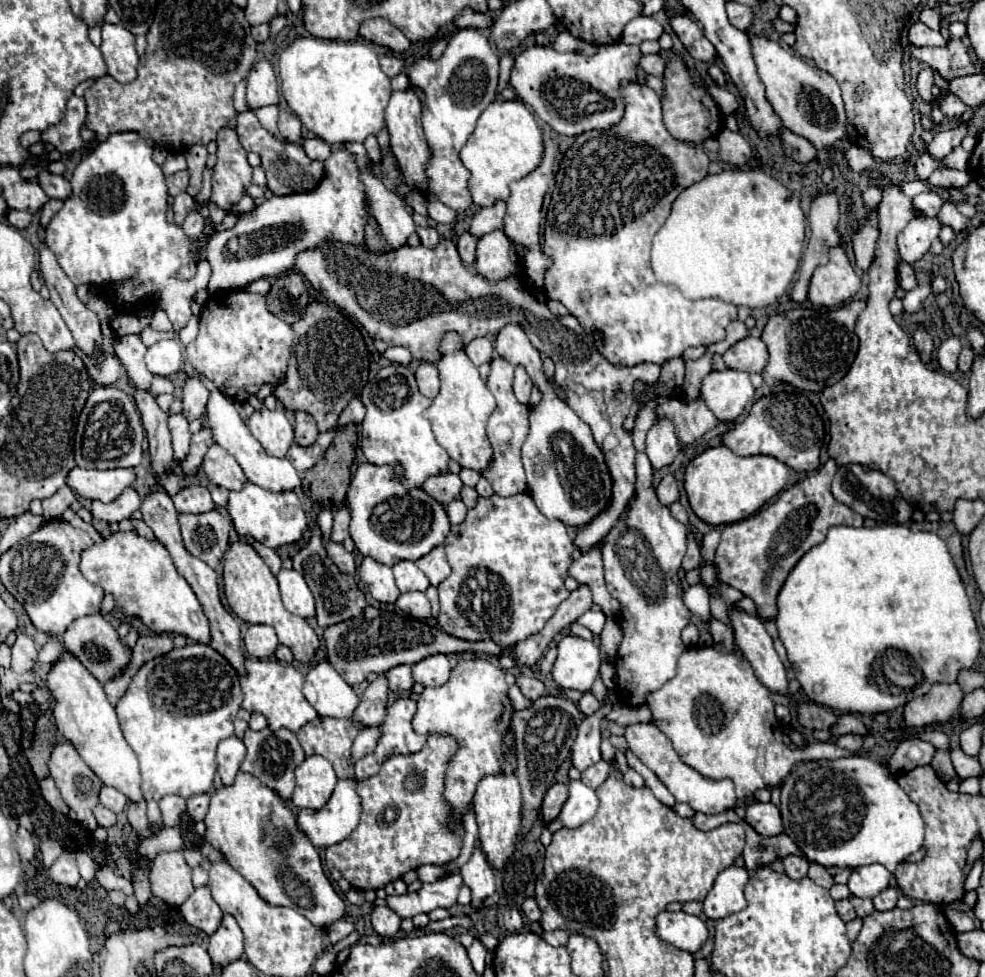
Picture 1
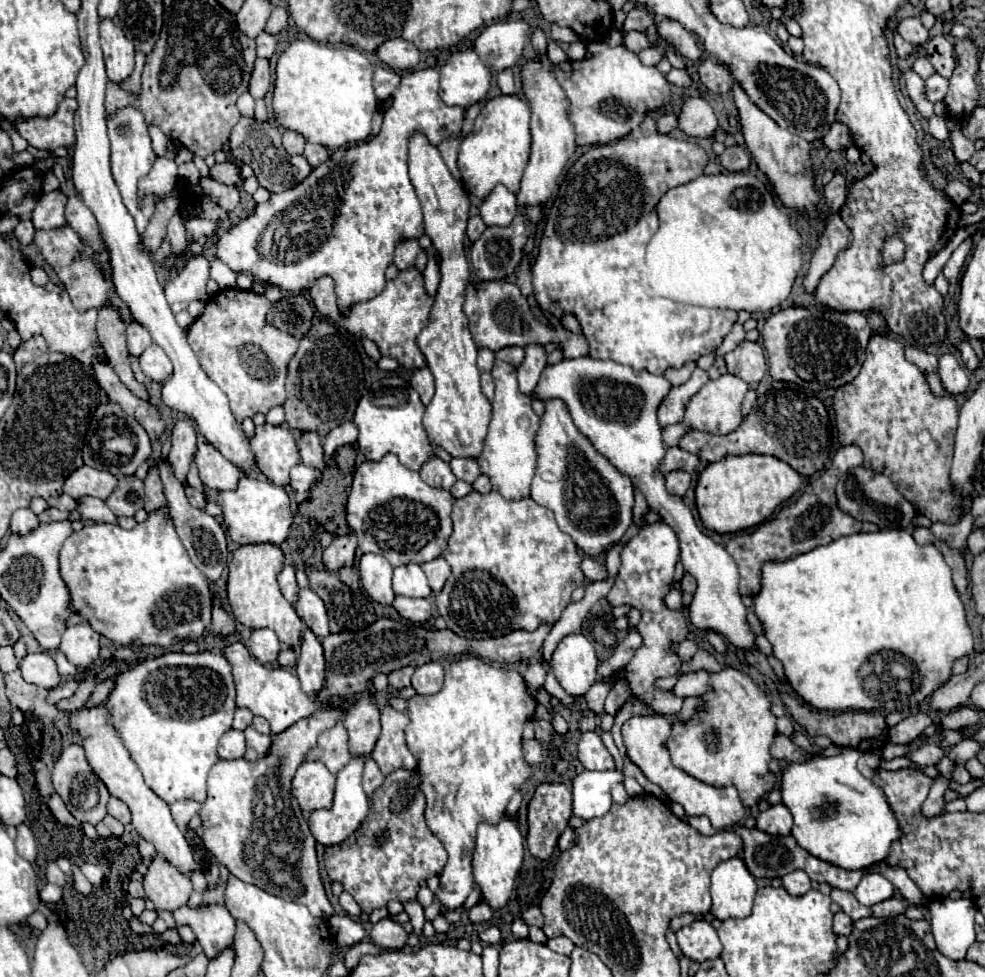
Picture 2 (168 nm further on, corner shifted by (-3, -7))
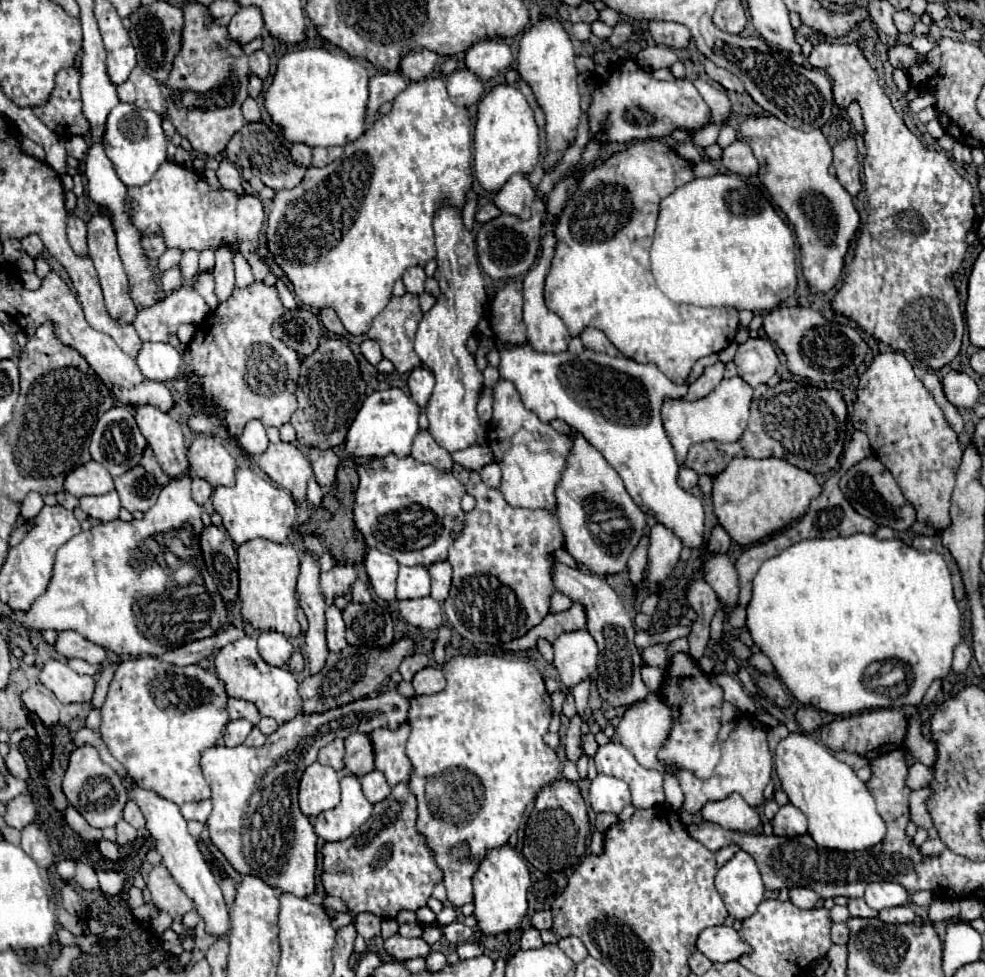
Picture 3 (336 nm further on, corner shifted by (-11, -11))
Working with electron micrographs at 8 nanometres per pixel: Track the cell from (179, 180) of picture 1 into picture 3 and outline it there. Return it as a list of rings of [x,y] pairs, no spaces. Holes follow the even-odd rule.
[[[159,232],[157,234],[151,234],[151,236],[145,236],[143,238],[143,248],[147,248],[147,256],[151,256],[151,260],[155,260],[155,262],[167,250],[165,240],[163,240],[163,236]]]

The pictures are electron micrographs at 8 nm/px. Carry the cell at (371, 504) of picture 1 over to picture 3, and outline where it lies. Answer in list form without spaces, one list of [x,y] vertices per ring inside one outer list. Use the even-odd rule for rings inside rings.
[[[411,456],[371,458],[357,470],[359,488],[353,514],[367,548],[391,554],[403,566],[431,566],[447,560],[447,548],[463,528],[465,512],[459,502],[465,486],[453,474],[441,474]]]

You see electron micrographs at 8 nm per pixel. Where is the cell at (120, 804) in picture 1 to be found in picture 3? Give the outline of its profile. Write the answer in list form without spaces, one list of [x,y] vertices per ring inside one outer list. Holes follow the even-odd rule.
[[[127,802],[125,804],[125,810],[123,810],[123,818],[133,826],[133,828],[143,828],[145,826],[145,820],[143,820],[143,814],[139,812],[139,808],[135,806],[135,802]]]

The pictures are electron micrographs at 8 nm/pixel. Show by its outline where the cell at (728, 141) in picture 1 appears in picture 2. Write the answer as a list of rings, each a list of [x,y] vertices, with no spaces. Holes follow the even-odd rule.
[[[731,146],[731,148],[725,148],[725,152],[719,156],[719,162],[723,168],[727,168],[729,172],[743,172],[749,168],[749,154],[745,148],[741,146]]]

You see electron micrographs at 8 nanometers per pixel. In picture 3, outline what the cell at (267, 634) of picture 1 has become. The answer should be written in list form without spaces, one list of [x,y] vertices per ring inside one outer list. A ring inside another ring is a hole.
[[[261,632],[259,654],[271,666],[283,666],[293,652],[291,642],[279,632]]]

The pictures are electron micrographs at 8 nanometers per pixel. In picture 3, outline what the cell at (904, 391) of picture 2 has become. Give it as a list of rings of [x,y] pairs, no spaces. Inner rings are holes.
[[[881,352],[877,354],[863,376],[859,378],[857,400],[853,410],[853,428],[867,434],[871,442],[873,454],[885,464],[885,468],[895,476],[903,496],[915,506],[917,520],[929,522],[937,530],[947,530],[951,526],[949,520],[949,498],[953,492],[955,470],[961,462],[961,446],[957,440],[957,432],[949,426],[943,416],[943,410],[935,404],[931,392],[923,386],[923,382],[915,376],[913,366],[905,358],[903,352]]]

